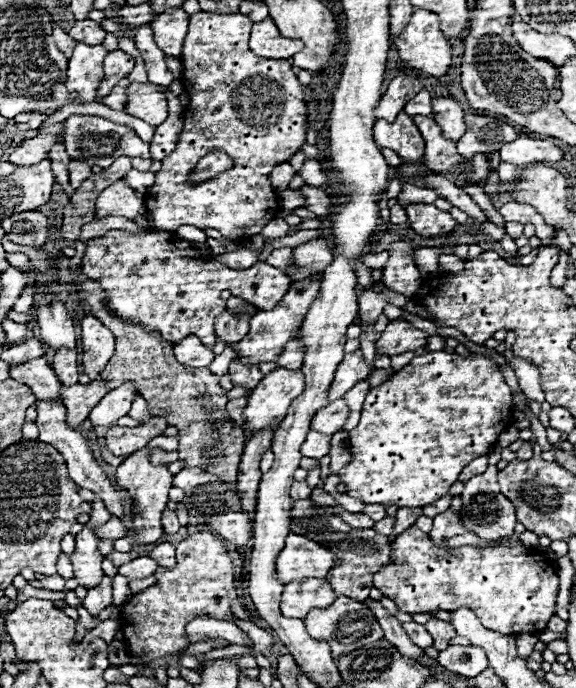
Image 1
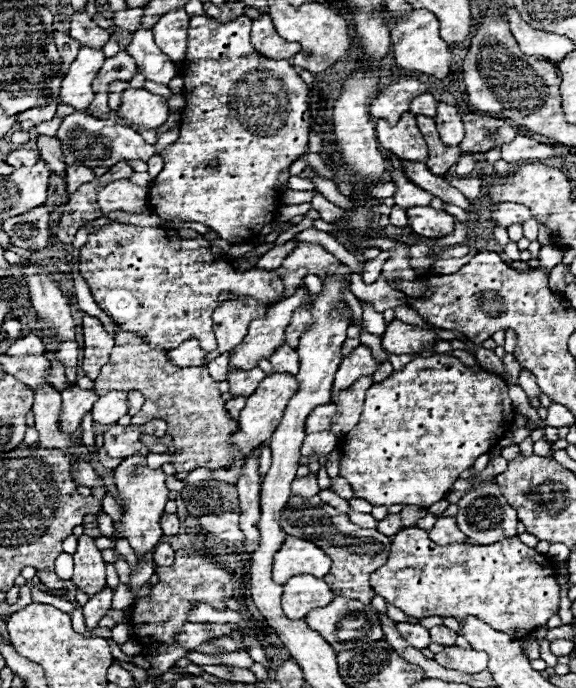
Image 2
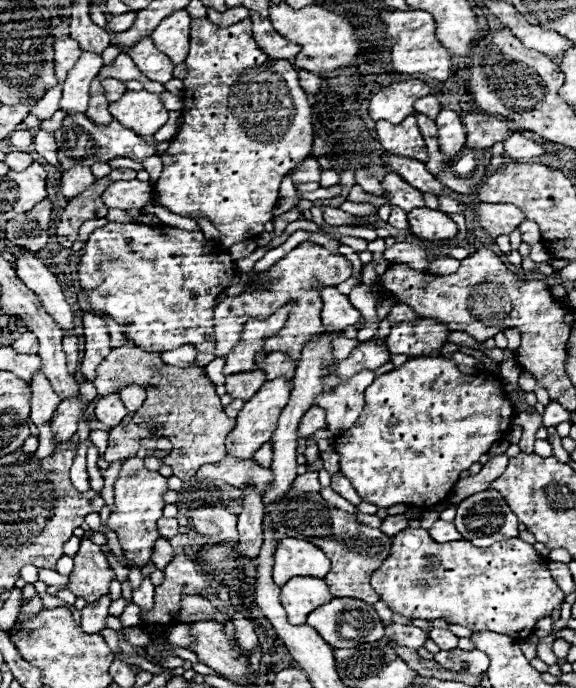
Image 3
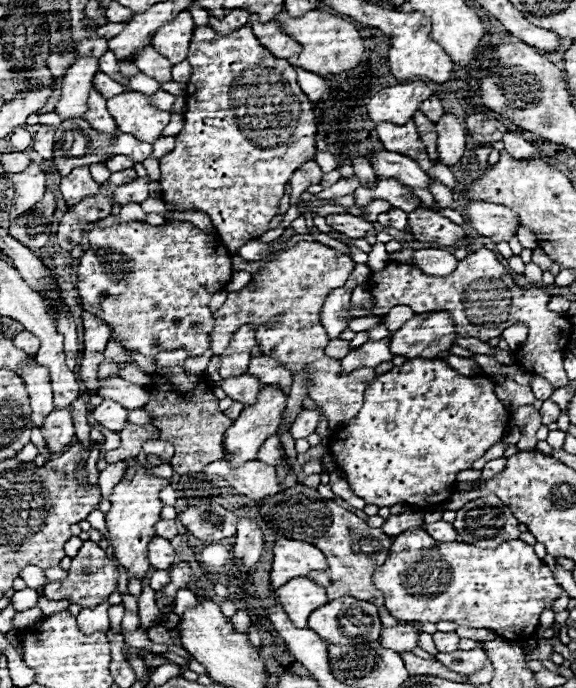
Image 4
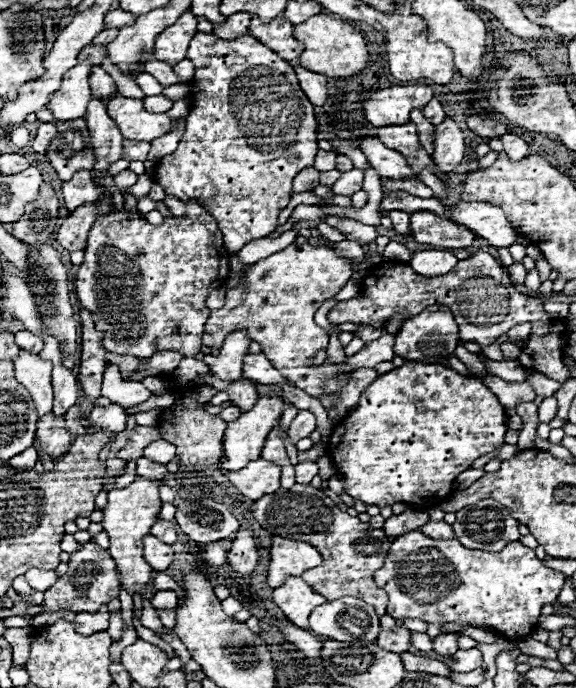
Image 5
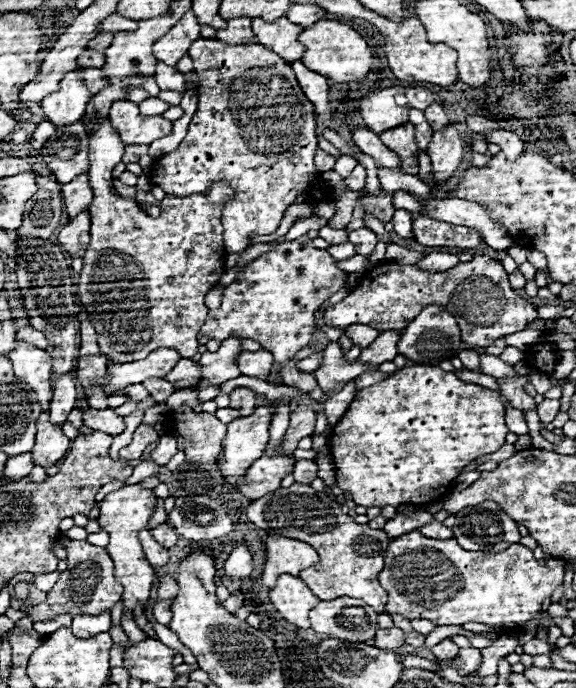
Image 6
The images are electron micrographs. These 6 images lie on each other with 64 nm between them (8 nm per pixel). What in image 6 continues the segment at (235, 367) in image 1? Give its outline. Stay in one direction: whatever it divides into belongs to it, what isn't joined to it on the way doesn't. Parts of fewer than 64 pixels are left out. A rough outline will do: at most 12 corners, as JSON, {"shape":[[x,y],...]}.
{"shape":[[250,388],[230,392],[232,408],[250,416],[256,406],[256,394]]}

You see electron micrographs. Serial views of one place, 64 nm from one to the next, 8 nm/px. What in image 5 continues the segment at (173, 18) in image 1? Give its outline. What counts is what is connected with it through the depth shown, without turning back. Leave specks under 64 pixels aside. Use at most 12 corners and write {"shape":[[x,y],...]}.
{"shape":[[184,12],[160,32],[154,54],[172,66],[184,60],[198,32],[196,16]]}

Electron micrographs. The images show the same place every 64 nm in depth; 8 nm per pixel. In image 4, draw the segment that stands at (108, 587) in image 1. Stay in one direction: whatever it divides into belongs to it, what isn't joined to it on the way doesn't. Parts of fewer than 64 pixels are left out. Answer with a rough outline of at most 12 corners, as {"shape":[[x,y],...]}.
{"shape":[[108,602],[82,610],[76,620],[86,634],[106,632]]}

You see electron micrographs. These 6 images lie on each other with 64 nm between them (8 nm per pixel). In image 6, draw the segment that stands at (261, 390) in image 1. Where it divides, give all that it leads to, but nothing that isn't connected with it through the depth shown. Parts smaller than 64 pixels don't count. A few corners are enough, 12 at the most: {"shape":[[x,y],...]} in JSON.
{"shape":[[276,404],[228,424],[218,468],[238,488],[264,456]]}

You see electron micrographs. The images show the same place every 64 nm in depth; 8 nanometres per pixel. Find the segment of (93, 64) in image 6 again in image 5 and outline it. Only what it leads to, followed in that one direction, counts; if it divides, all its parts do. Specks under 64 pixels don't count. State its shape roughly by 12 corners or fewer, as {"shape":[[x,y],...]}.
{"shape":[[88,44],[78,54],[78,60],[102,64],[106,46]]}

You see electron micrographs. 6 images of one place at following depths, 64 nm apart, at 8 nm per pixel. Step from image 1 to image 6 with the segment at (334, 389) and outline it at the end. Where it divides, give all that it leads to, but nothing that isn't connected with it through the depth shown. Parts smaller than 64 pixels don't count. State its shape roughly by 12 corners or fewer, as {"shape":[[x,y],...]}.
{"shape":[[380,332],[356,362],[378,366],[394,360],[400,332]]}

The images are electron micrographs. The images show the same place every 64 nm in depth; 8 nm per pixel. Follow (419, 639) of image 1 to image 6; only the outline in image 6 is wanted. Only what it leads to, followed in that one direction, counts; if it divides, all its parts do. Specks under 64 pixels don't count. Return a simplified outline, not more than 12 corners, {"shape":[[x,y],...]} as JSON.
{"shape":[[380,628],[376,648],[400,652],[406,634],[400,628]]}

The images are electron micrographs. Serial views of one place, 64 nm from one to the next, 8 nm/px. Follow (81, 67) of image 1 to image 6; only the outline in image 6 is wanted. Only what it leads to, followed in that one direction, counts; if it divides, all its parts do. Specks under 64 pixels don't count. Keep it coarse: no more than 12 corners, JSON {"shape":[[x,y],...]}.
{"shape":[[84,68],[68,72],[60,90],[42,100],[54,126],[84,118],[90,92],[80,78]]}

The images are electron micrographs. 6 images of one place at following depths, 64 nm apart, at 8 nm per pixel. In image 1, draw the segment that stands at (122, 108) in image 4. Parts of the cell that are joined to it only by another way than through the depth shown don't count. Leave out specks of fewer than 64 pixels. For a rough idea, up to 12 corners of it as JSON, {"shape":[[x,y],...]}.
{"shape":[[132,82],[126,114],[152,126],[168,116],[166,92]]}

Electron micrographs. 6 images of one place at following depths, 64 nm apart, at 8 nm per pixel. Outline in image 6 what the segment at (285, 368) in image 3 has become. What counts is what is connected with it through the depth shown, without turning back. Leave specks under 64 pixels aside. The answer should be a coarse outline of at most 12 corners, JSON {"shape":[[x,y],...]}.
{"shape":[[266,350],[240,352],[238,366],[244,376],[268,380],[272,354]]}

